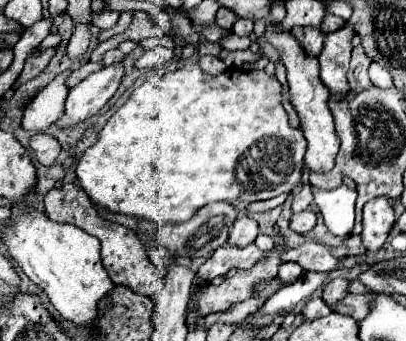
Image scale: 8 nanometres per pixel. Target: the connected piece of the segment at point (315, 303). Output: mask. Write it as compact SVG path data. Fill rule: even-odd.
M313 296L307 306L303 308L303 316L305 320L315 320L315 318L321 318L321 316L327 316L331 312L331 308L323 302L321 296Z

